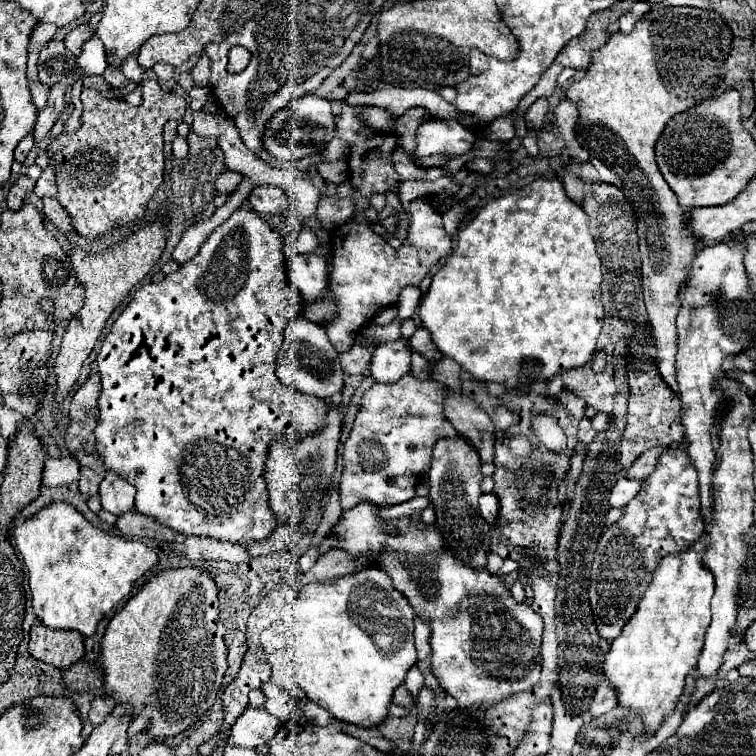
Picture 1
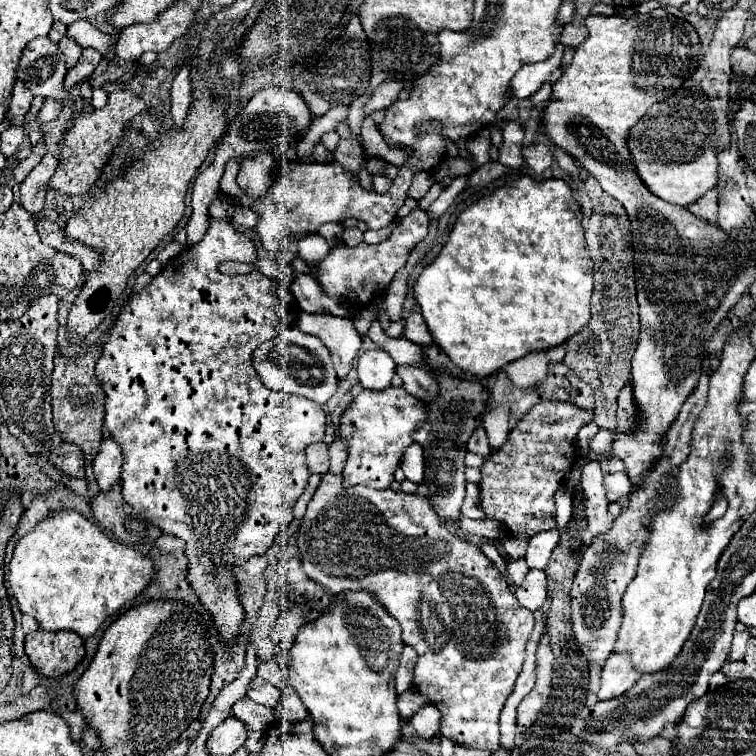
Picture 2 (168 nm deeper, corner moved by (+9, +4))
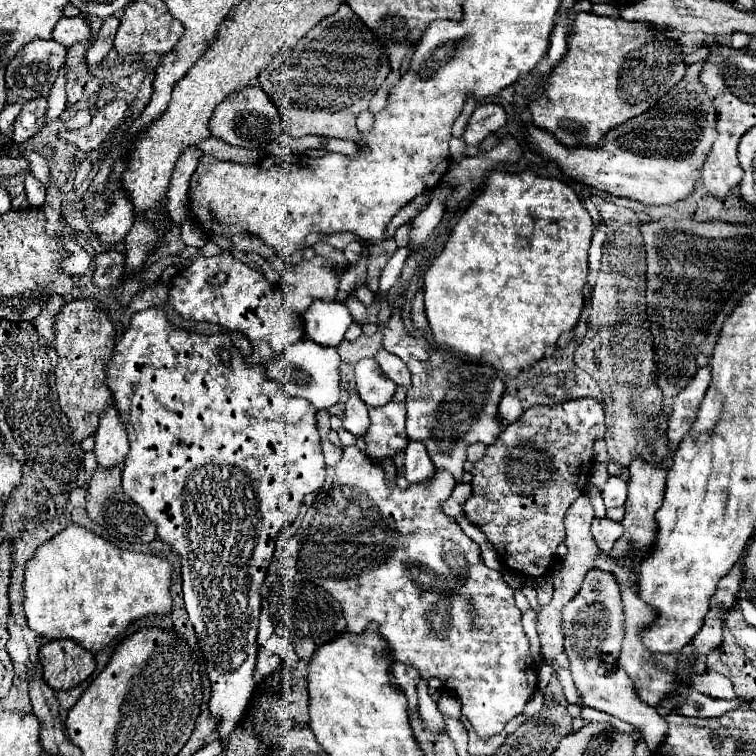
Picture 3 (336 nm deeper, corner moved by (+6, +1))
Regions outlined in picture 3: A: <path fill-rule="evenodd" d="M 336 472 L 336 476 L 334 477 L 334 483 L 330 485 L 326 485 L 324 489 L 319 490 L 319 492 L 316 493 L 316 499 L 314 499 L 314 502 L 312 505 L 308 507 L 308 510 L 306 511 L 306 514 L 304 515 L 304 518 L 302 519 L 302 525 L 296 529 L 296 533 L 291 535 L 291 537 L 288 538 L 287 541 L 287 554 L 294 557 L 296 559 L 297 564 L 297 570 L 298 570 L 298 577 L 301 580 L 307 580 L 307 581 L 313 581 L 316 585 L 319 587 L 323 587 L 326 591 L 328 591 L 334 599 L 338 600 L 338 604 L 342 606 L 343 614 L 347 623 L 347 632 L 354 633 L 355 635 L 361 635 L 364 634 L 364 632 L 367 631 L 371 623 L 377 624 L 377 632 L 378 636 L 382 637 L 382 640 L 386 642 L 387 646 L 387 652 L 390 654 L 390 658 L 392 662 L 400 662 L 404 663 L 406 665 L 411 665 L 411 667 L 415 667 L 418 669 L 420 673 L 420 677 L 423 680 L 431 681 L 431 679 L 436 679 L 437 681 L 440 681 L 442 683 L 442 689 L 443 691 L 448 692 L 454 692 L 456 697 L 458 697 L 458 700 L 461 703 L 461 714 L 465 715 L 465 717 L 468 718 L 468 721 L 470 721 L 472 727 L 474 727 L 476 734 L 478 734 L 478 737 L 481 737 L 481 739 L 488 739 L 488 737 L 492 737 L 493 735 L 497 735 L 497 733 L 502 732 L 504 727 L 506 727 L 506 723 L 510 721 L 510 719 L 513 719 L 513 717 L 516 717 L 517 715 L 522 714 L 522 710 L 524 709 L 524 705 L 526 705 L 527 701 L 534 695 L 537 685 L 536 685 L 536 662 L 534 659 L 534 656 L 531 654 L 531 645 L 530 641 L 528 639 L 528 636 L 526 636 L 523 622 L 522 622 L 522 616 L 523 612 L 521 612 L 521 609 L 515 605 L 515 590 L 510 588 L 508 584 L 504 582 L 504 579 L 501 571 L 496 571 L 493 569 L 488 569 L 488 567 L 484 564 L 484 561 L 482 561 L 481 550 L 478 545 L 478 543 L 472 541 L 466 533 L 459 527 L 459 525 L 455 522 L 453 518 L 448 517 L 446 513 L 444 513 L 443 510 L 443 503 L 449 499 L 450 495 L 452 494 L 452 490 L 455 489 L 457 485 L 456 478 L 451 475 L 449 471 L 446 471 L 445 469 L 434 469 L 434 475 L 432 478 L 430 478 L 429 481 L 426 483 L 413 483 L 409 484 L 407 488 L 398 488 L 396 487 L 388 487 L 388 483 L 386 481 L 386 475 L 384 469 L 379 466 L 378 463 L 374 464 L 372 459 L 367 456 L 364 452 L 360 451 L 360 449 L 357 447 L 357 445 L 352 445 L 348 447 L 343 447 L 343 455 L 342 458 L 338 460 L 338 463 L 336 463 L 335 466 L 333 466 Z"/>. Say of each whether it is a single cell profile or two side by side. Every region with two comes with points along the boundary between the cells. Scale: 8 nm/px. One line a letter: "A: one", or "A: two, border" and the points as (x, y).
A: one

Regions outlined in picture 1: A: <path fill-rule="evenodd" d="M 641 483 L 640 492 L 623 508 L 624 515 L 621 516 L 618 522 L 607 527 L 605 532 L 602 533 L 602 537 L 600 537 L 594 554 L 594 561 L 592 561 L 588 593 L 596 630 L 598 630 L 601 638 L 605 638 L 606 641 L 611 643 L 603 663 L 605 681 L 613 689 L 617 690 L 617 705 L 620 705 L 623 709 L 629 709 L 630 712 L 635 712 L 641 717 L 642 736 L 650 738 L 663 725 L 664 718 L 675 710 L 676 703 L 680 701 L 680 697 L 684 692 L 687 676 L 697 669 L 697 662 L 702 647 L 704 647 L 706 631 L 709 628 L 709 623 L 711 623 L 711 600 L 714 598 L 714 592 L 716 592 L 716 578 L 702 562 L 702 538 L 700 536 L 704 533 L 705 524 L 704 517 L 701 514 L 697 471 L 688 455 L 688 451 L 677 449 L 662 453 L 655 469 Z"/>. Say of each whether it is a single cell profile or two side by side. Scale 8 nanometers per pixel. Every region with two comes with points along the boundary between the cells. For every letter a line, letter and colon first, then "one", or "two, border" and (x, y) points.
A: two, border (699, 537), (680, 551), (668, 553), (657, 564), (635, 611), (611, 643)

